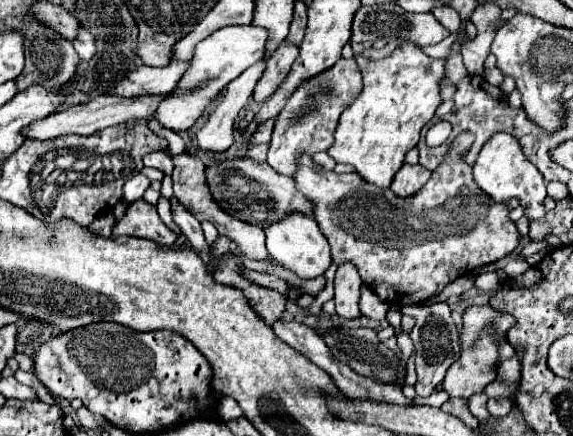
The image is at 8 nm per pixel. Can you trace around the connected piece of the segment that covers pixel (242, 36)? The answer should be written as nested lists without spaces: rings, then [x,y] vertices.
[[[228,26],[216,30],[212,36],[208,36],[204,42],[200,42],[194,50],[194,56],[190,60],[188,70],[176,84],[170,96],[166,96],[156,112],[154,120],[172,132],[186,132],[190,130],[202,112],[210,106],[210,102],[226,88],[234,78],[238,78],[248,66],[252,66],[256,60],[264,58],[264,40],[268,38],[268,32],[262,28],[252,28],[248,26]]]

